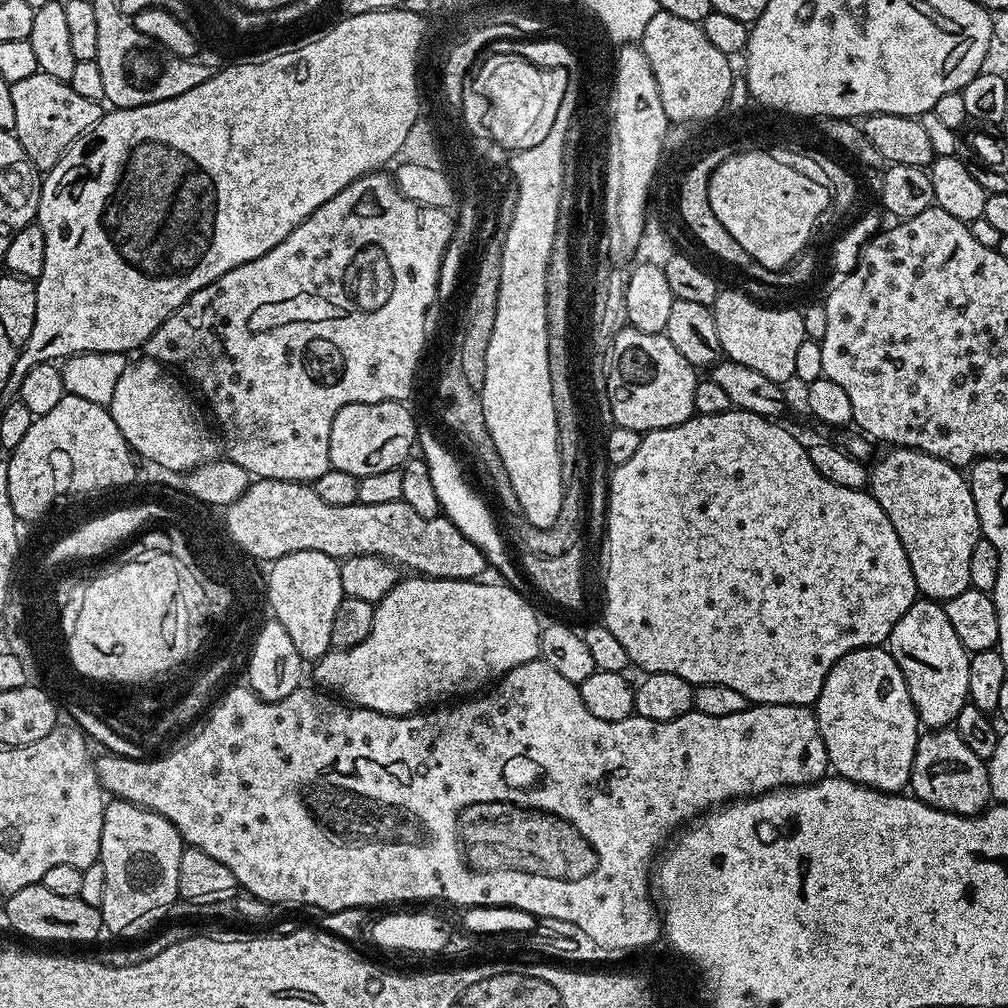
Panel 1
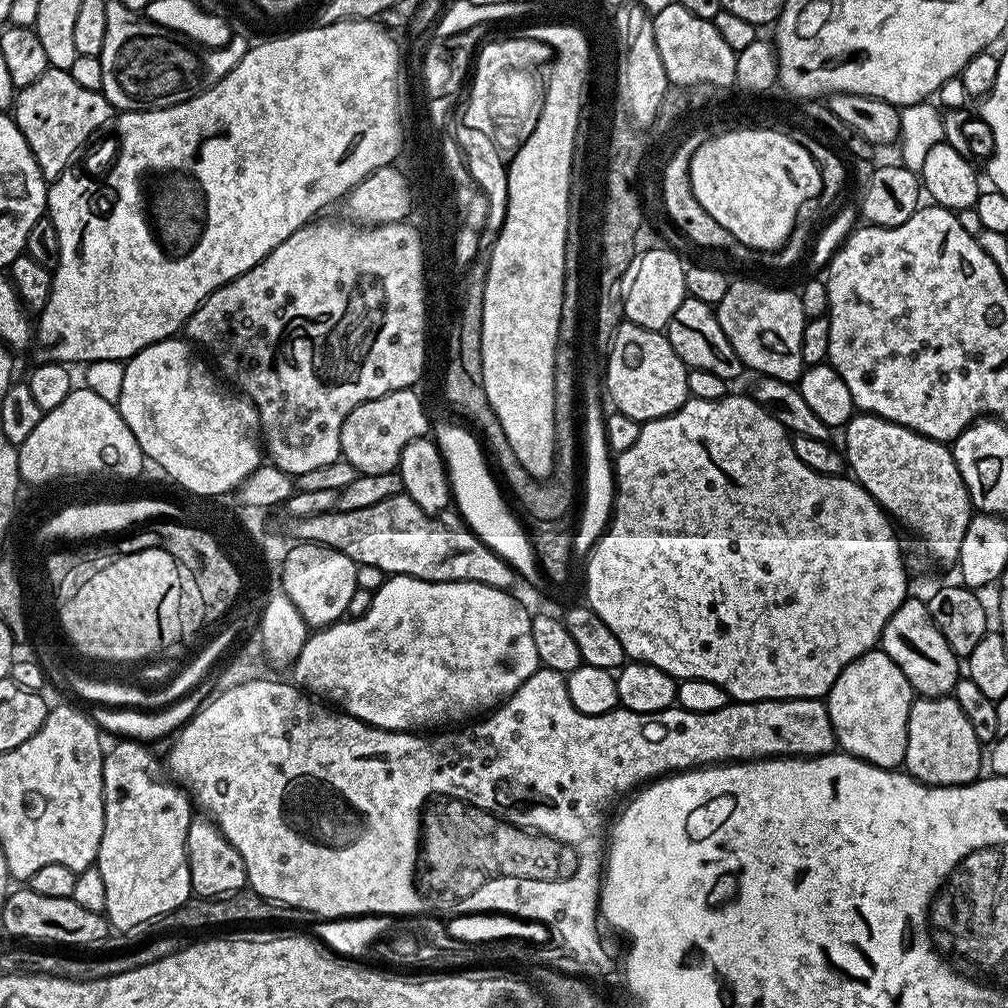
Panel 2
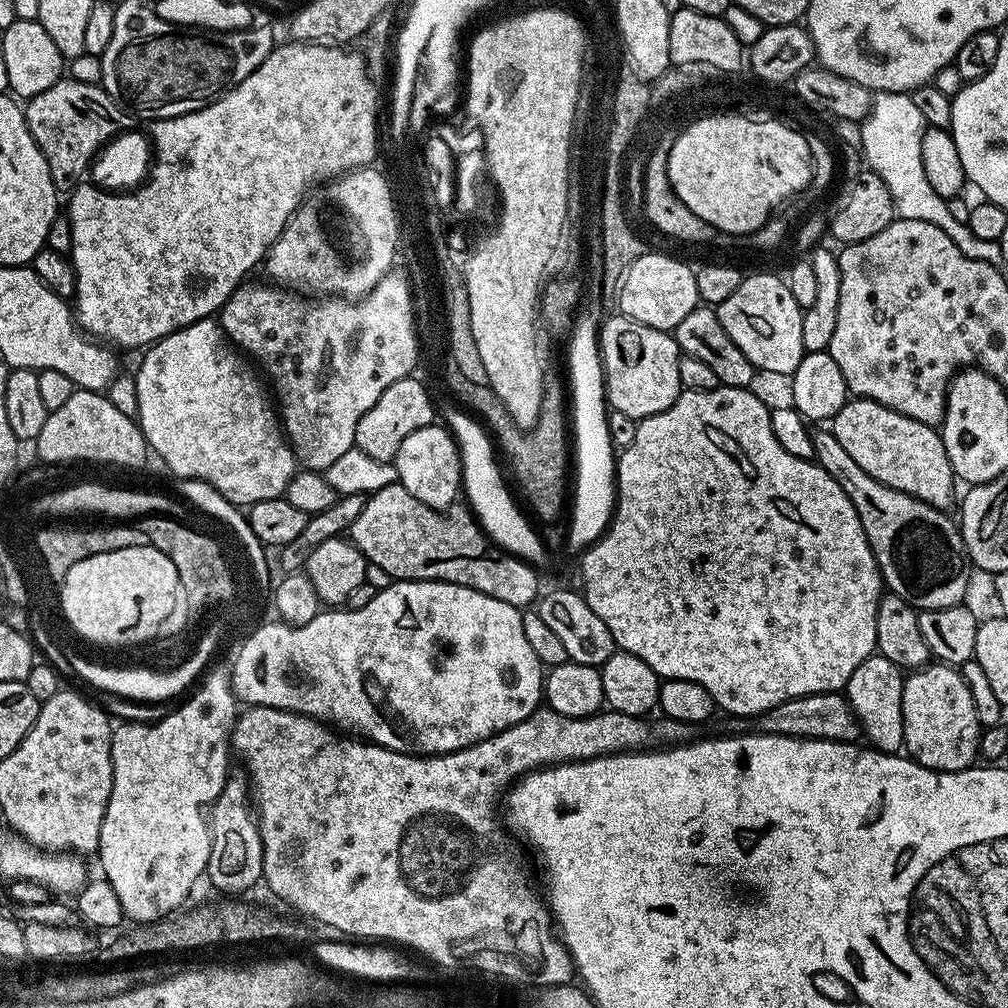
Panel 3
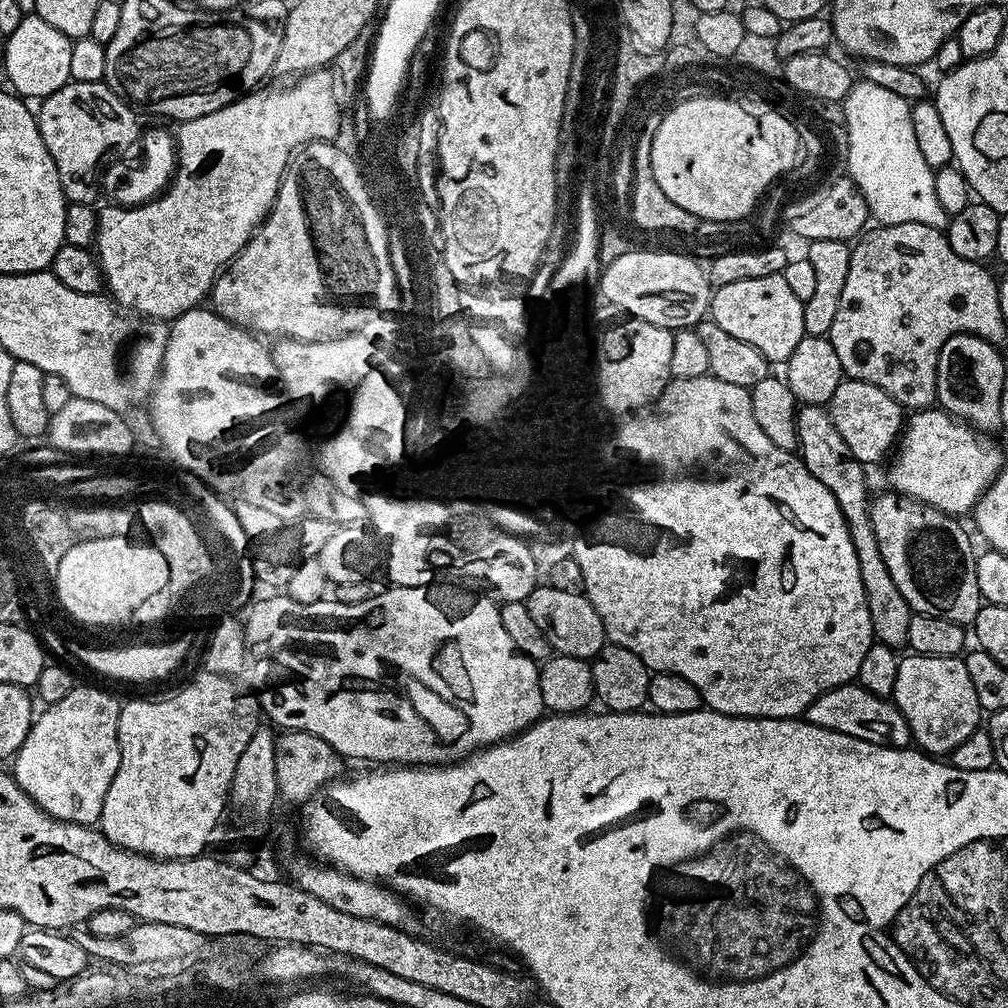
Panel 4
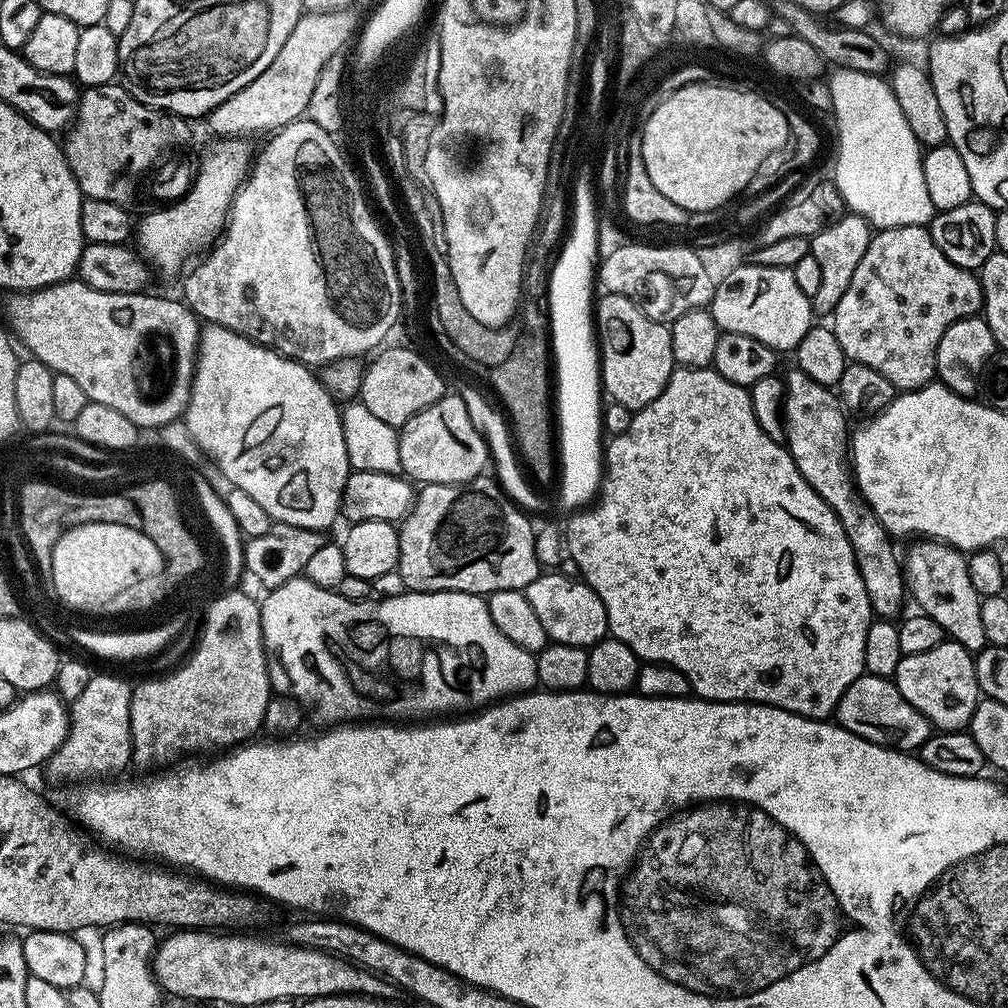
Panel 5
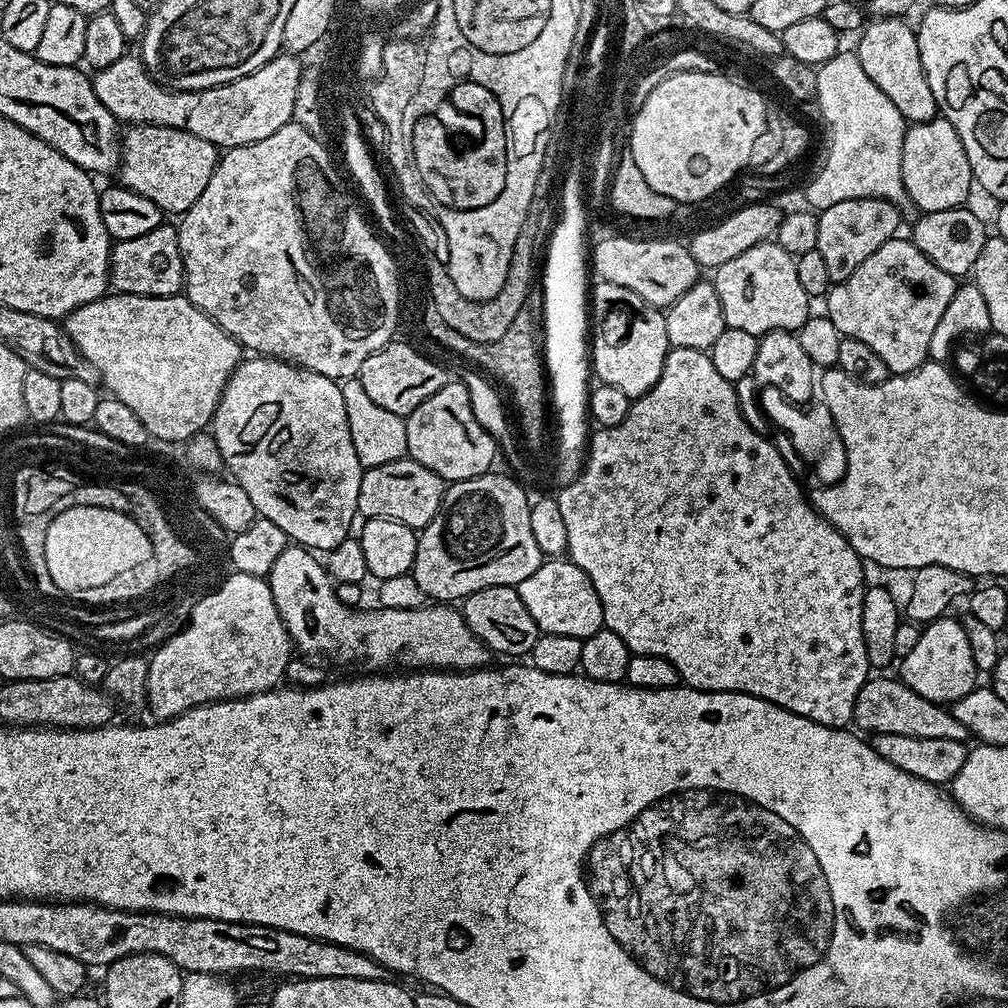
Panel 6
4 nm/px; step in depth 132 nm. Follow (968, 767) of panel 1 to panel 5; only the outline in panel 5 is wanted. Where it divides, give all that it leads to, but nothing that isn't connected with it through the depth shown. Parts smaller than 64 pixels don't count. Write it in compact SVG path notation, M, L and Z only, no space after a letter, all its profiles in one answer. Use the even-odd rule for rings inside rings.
M951 638L944 639L934 646L934 650L925 650L923 654L901 656L894 679L902 698L906 698L906 702L910 702L910 706L914 706L914 710L923 714L933 729L940 732L967 729L976 705L982 699L973 653Z

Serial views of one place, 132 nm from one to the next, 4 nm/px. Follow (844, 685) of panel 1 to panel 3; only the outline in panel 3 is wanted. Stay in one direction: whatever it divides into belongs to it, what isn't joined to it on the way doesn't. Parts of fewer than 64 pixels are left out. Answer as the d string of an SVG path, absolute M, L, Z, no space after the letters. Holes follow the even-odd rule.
M873 654L860 663L850 674L846 685L848 704L854 710L867 743L878 752L899 753L904 748L904 723L902 722L902 690L905 673L886 657Z

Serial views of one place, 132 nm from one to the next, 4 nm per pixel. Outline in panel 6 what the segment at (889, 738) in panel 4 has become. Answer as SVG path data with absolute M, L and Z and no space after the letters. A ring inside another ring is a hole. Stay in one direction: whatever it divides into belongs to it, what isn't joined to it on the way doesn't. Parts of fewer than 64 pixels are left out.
M888 674L873 675L862 686L862 690L858 690L858 702L854 702L852 724L861 733L868 732L864 734L902 734L906 738L954 738L963 741L969 739L966 726L962 726L962 722L958 722L958 718L954 718L952 711L945 705L930 702L930 698L922 698L922 694L914 694L914 690L910 690L910 686L906 686L903 680L891 680Z

